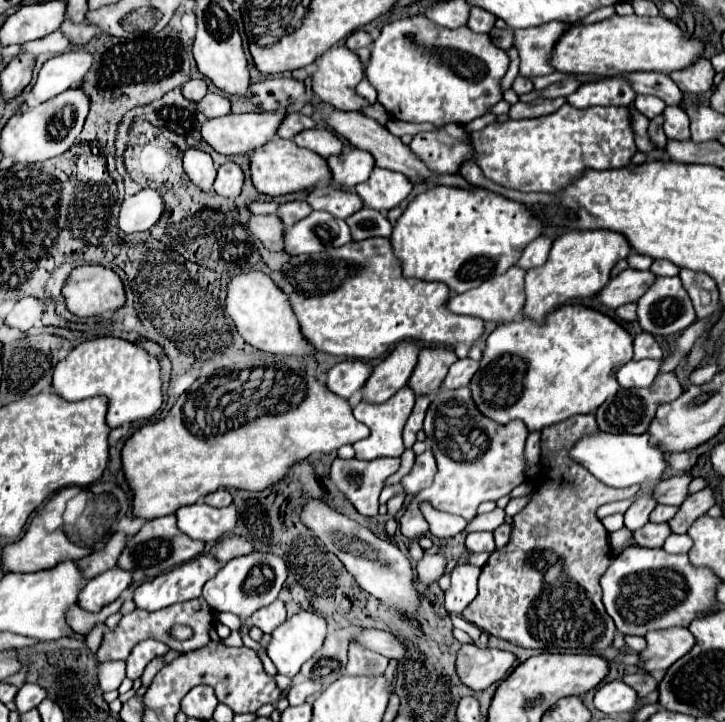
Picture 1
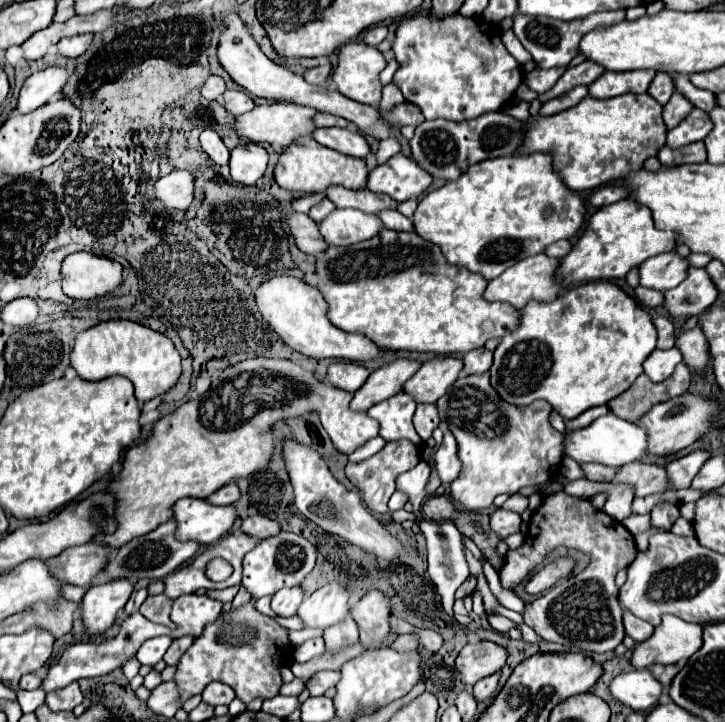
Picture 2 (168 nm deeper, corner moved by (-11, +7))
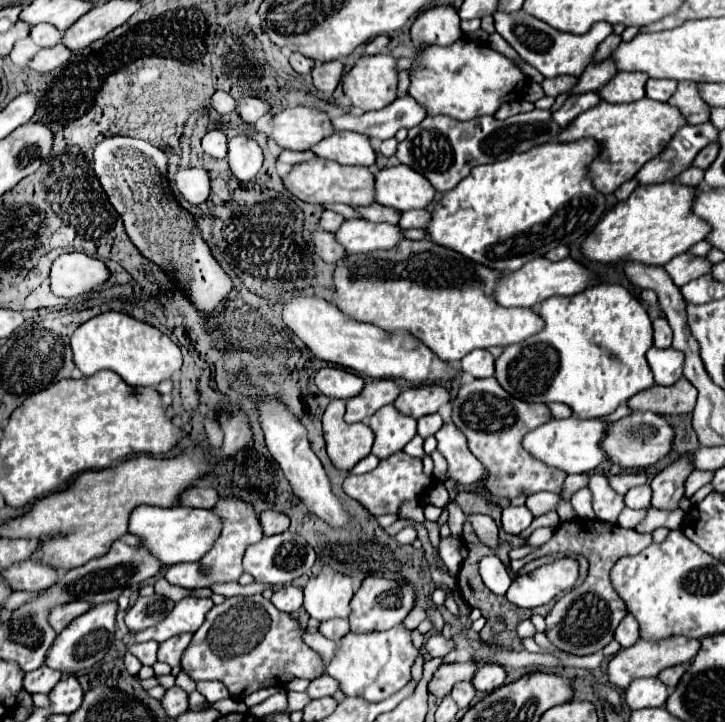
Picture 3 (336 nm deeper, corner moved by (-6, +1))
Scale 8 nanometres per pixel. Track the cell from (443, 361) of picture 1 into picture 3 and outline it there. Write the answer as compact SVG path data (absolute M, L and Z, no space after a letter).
M441 384L409 386L395 400L395 408L413 418L421 418L427 414L435 414L439 406L449 402L449 398L449 390L443 388Z

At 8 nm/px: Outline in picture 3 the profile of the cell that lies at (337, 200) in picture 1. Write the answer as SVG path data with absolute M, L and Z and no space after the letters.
M371 204L371 206L361 206L361 208L355 208L353 210L369 220L369 222L387 222L387 224L397 224L399 222L399 216L401 212L399 210L393 210L393 208L387 208L387 206L379 206L379 204Z

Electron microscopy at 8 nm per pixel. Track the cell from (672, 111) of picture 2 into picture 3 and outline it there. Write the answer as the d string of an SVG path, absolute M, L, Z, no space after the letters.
M679 82L677 92L671 96L669 104L679 108L687 124L703 124L709 120L709 106L701 100L695 82Z

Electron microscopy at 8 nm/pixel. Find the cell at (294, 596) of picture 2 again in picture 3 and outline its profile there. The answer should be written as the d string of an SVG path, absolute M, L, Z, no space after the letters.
M285 586L285 588L277 590L277 592L273 592L271 602L281 612L287 612L287 614L297 612L301 608L301 604L303 604L303 590L297 588L297 586Z

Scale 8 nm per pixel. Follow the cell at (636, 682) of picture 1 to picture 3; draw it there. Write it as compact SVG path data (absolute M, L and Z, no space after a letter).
M679 664L679 666L671 666L671 668L667 668L667 670L663 670L663 672L659 672L659 680L663 680L663 684L665 686L669 686L669 690L673 690L675 686L677 686L677 682L679 682L679 678L685 674L685 666L683 664Z

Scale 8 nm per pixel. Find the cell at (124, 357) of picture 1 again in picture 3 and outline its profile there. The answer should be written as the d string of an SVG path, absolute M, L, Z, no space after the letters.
M105 312L81 324L71 336L71 348L73 362L83 376L113 370L133 388L157 388L181 368L181 350L169 336L121 312Z

